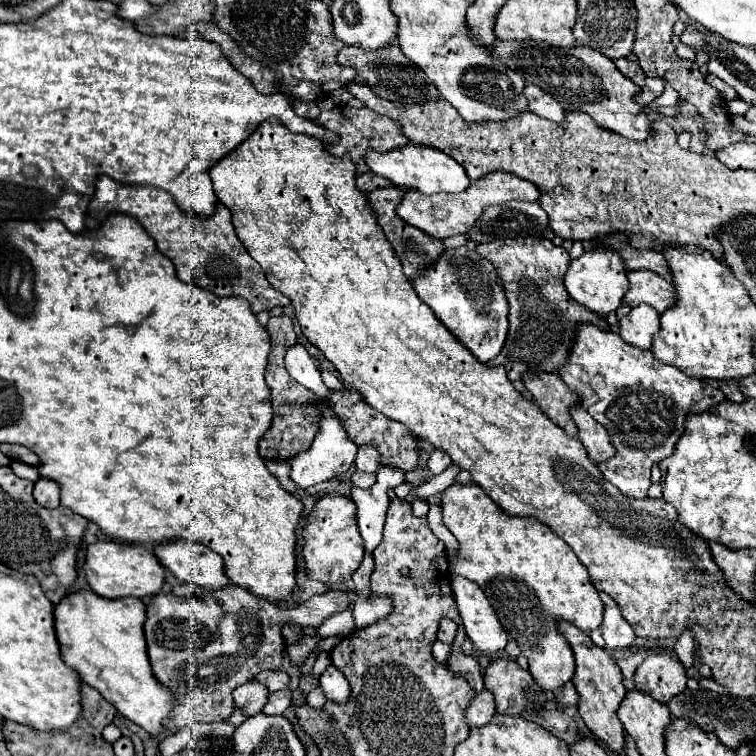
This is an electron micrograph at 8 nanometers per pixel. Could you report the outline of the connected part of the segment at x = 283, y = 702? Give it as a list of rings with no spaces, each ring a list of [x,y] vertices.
[[[284,689],[284,691],[276,691],[276,693],[270,693],[268,697],[268,703],[264,705],[264,713],[266,715],[282,715],[292,703],[292,691],[290,689]]]

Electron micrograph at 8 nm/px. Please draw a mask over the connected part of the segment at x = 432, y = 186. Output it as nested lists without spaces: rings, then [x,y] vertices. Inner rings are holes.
[[[416,143],[396,147],[394,151],[388,151],[388,153],[374,153],[372,151],[372,153],[366,155],[366,163],[368,163],[372,173],[390,179],[396,187],[416,189],[416,191],[420,191],[424,195],[462,193],[470,185],[470,179],[468,179],[464,167],[460,163],[456,163],[452,157],[448,157],[446,153],[442,153],[438,149],[416,145]]]

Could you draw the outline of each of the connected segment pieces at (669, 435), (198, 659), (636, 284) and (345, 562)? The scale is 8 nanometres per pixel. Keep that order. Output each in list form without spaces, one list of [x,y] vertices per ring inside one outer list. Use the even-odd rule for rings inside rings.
[[[596,325],[580,327],[576,335],[576,347],[572,349],[572,359],[568,361],[568,367],[560,369],[560,375],[564,383],[580,395],[582,407],[608,429],[610,441],[616,447],[616,457],[612,457],[608,463],[598,463],[600,471],[612,485],[620,489],[620,493],[636,499],[646,497],[646,491],[652,485],[650,467],[656,461],[662,461],[672,455],[678,439],[684,435],[686,417],[694,411],[694,407],[698,405],[698,409],[712,409],[718,403],[726,401],[720,389],[714,389],[698,377],[688,377],[672,365],[660,363],[652,355],[652,351],[636,349],[628,345],[616,331],[602,331]]]
[[[228,585],[204,597],[158,593],[146,607],[148,617],[144,623],[144,633],[156,679],[170,689],[180,689],[176,691],[180,705],[172,709],[166,729],[174,733],[192,723],[228,719],[228,715],[234,711],[232,691],[238,685],[252,681],[264,669],[280,669],[284,655],[284,625],[318,629],[328,617],[346,609],[352,609],[348,591],[332,589],[314,595],[294,609],[278,607],[276,603],[250,595],[236,585]],[[186,663],[194,665],[188,667],[188,673],[184,673]]]
[[[630,271],[630,291],[624,295],[624,303],[636,307],[638,303],[648,303],[658,313],[664,313],[676,305],[676,291],[672,283],[656,275],[654,271]]]
[[[326,493],[320,497],[310,517],[304,523],[304,545],[302,555],[306,559],[306,569],[312,579],[324,581],[328,585],[344,583],[360,567],[364,557],[364,539],[356,523],[356,505],[350,497],[340,493]]]

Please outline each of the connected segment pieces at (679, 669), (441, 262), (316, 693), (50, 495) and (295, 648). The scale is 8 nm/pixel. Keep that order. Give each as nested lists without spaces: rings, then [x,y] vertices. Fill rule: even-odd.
[[[650,655],[634,673],[634,689],[660,703],[666,703],[672,695],[678,695],[686,689],[684,665],[674,655]]]
[[[466,247],[444,249],[432,267],[420,271],[412,285],[418,297],[434,311],[434,315],[462,341],[478,361],[488,363],[494,359],[508,333],[508,301],[504,295],[504,287],[498,283],[496,267]]]
[[[316,687],[316,689],[312,689],[312,691],[310,691],[310,695],[306,697],[306,703],[308,703],[310,707],[318,709],[318,711],[322,711],[322,709],[324,709],[326,699],[324,699],[324,693],[320,691],[320,687]]]
[[[40,477],[34,483],[34,497],[42,507],[54,509],[54,507],[60,505],[60,485],[54,479]]]
[[[304,637],[304,643],[296,643],[296,645],[292,645],[292,647],[286,647],[292,663],[294,663],[294,665],[302,665],[302,663],[308,659],[310,651],[316,647],[318,641],[320,641],[318,637]]]

